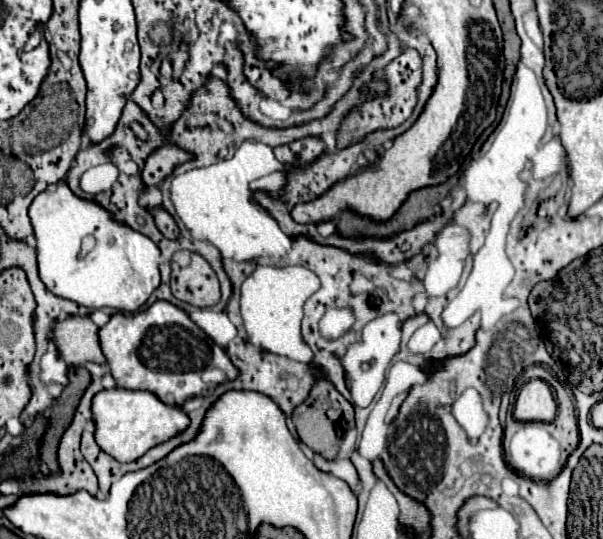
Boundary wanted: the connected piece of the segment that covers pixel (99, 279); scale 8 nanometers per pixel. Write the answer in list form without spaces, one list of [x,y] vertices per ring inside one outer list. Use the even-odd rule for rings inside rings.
[[[60,180],[54,192],[40,192],[34,198],[28,216],[38,244],[40,278],[58,298],[88,308],[110,306],[124,312],[136,312],[160,286],[158,246],[148,236],[114,220],[102,204],[78,198],[66,180]],[[86,236],[94,236],[96,244],[84,254],[82,242]]]

